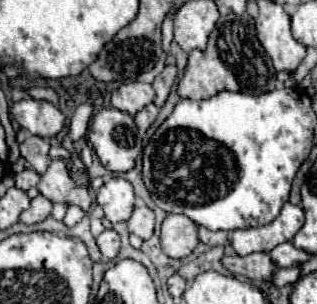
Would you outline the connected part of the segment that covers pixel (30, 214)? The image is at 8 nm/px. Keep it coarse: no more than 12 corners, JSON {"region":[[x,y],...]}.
{"region":[[38,195],[20,215],[24,225],[40,223],[50,215],[52,203]]}

